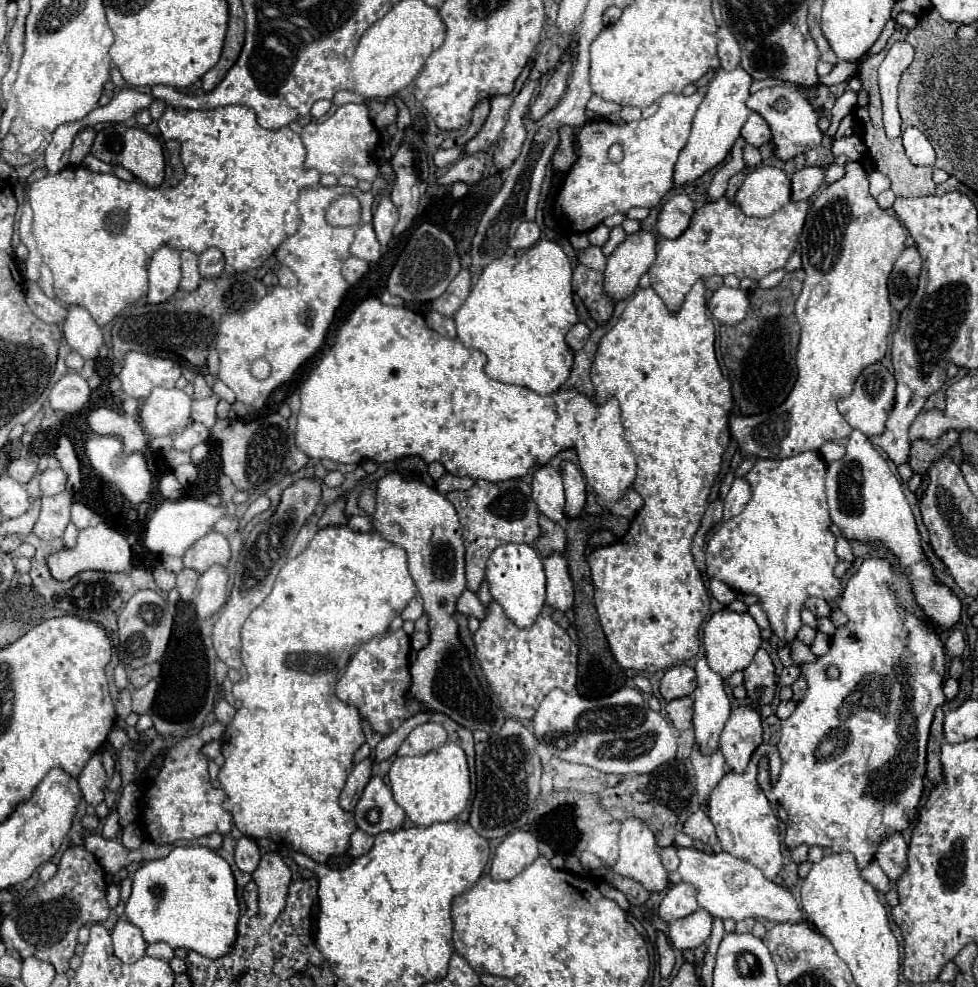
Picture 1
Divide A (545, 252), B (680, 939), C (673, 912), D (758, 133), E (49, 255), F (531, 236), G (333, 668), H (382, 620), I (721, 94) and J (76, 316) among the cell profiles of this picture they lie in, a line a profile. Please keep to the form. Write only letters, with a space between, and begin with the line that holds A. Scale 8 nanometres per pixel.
A
B
C
D
E
F
G H
I
J

